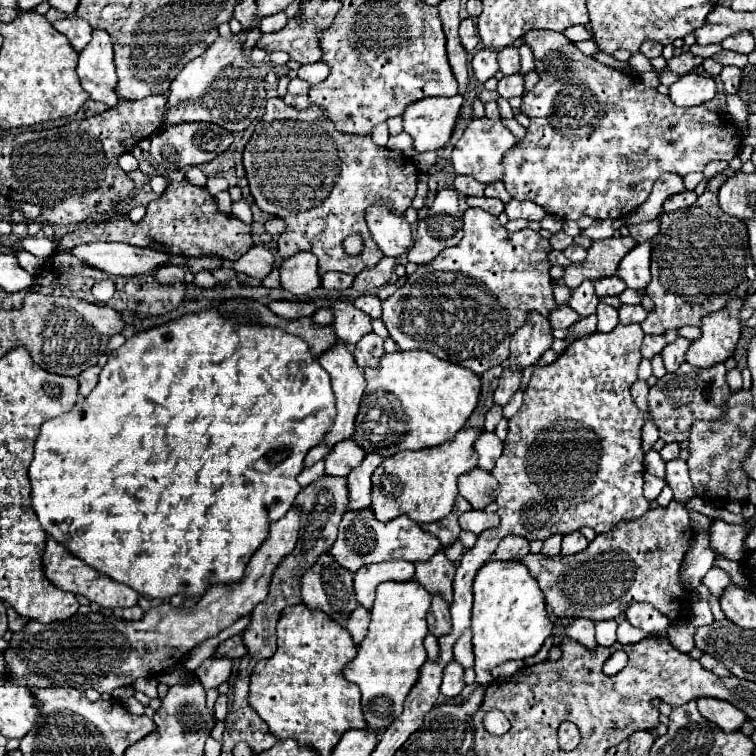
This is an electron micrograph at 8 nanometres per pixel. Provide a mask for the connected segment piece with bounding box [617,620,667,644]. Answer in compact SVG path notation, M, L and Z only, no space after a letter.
M619 622L619 630L617 630L617 642L621 644L635 644L635 642L641 642L645 638L665 638L667 634L665 632L655 632L655 634L649 634L649 632L643 632L639 628L633 628L629 622Z

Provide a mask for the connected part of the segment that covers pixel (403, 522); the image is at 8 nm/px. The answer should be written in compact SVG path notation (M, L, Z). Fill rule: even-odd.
M367 508L367 510L361 510L359 514L347 512L343 516L343 520L339 524L339 538L335 540L335 546L331 548L331 556L335 558L335 562L339 566L347 568L349 572L357 572L361 566L391 560L391 558L403 558L409 562L429 560L439 550L443 550L443 544L435 536L423 532L417 522L411 522L411 518L399 516L391 522L383 524Z

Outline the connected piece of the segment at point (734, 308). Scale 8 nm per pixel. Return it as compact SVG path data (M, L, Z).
M731 298L731 302L723 310L703 318L703 336L691 342L691 350L687 352L687 362L691 366L711 368L733 356L741 336L741 304L741 298Z

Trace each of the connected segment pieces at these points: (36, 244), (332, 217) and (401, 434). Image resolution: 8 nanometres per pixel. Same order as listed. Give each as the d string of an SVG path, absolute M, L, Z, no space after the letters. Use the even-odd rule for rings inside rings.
M40 232L34 237L26 237L21 241L23 248L41 258L51 256L56 247L55 242L49 240L45 235Z
M281 98L267 100L265 116L255 126L253 136L245 146L243 164L257 206L271 216L287 218L287 230L279 236L279 256L287 260L297 252L311 252L319 258L319 274L335 270L355 276L361 270L375 266L383 258L383 252L369 234L365 222L365 208L373 202L387 200L395 208L395 212L405 212L405 208L415 196L419 176L417 168L413 166L413 160L373 144L371 136L339 132L317 104L311 104L307 110L297 110L287 106ZM351 234L361 234L365 240L365 250L359 256L349 256L343 250L343 238Z
M425 350L393 352L381 358L379 370L365 370L367 390L353 440L365 450L393 456L401 450L421 450L453 438L477 408L481 380L475 372L455 366Z

